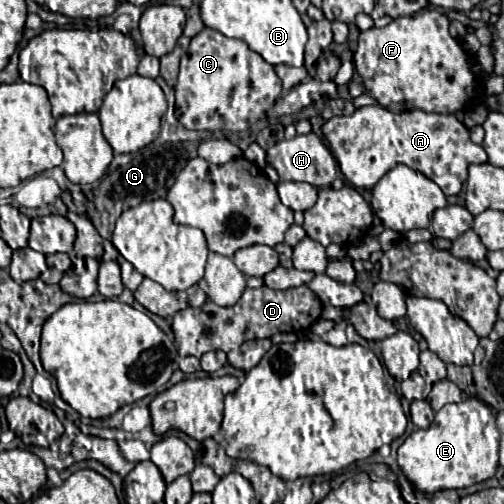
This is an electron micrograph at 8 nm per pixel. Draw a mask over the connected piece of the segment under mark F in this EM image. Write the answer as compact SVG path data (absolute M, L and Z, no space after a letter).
M422 9L410 17L398 17L386 27L372 27L358 37L358 49L354 53L354 67L366 85L366 93L390 111L422 109L432 113L456 113L478 95L476 77L470 71L470 55L462 45L450 37L448 19L436 9Z

